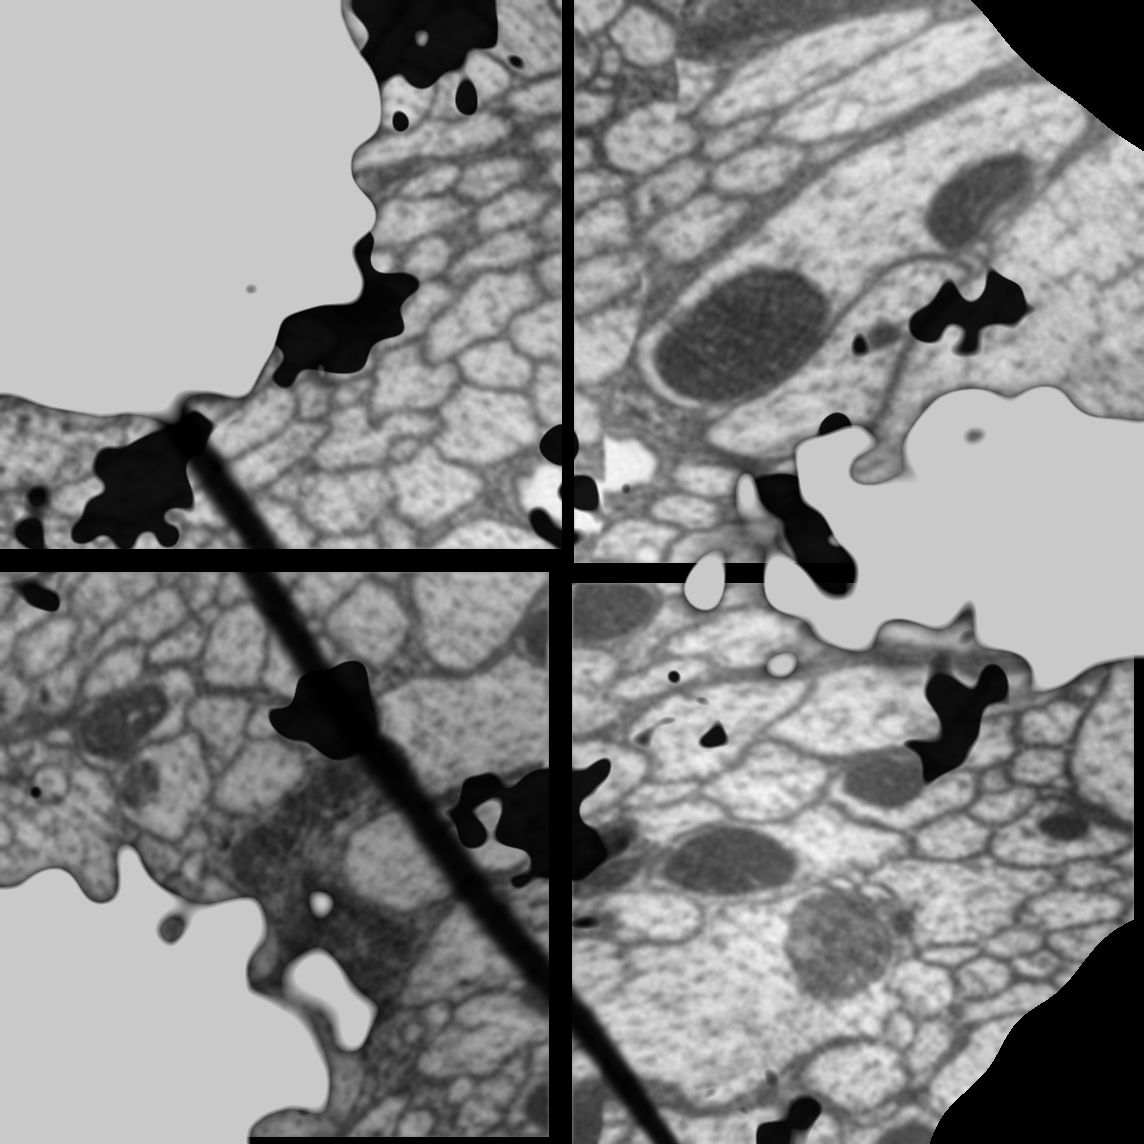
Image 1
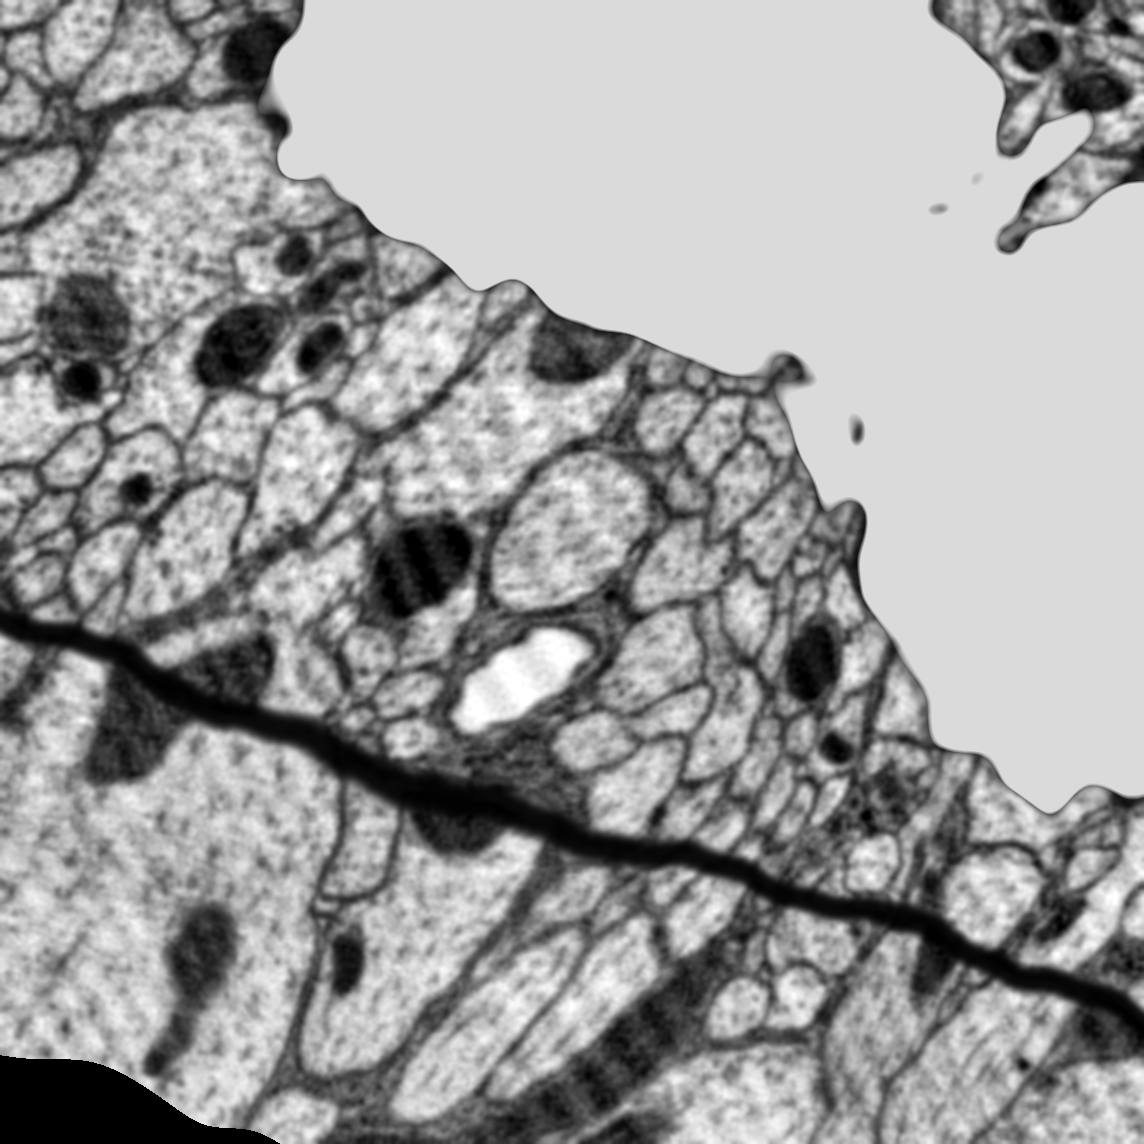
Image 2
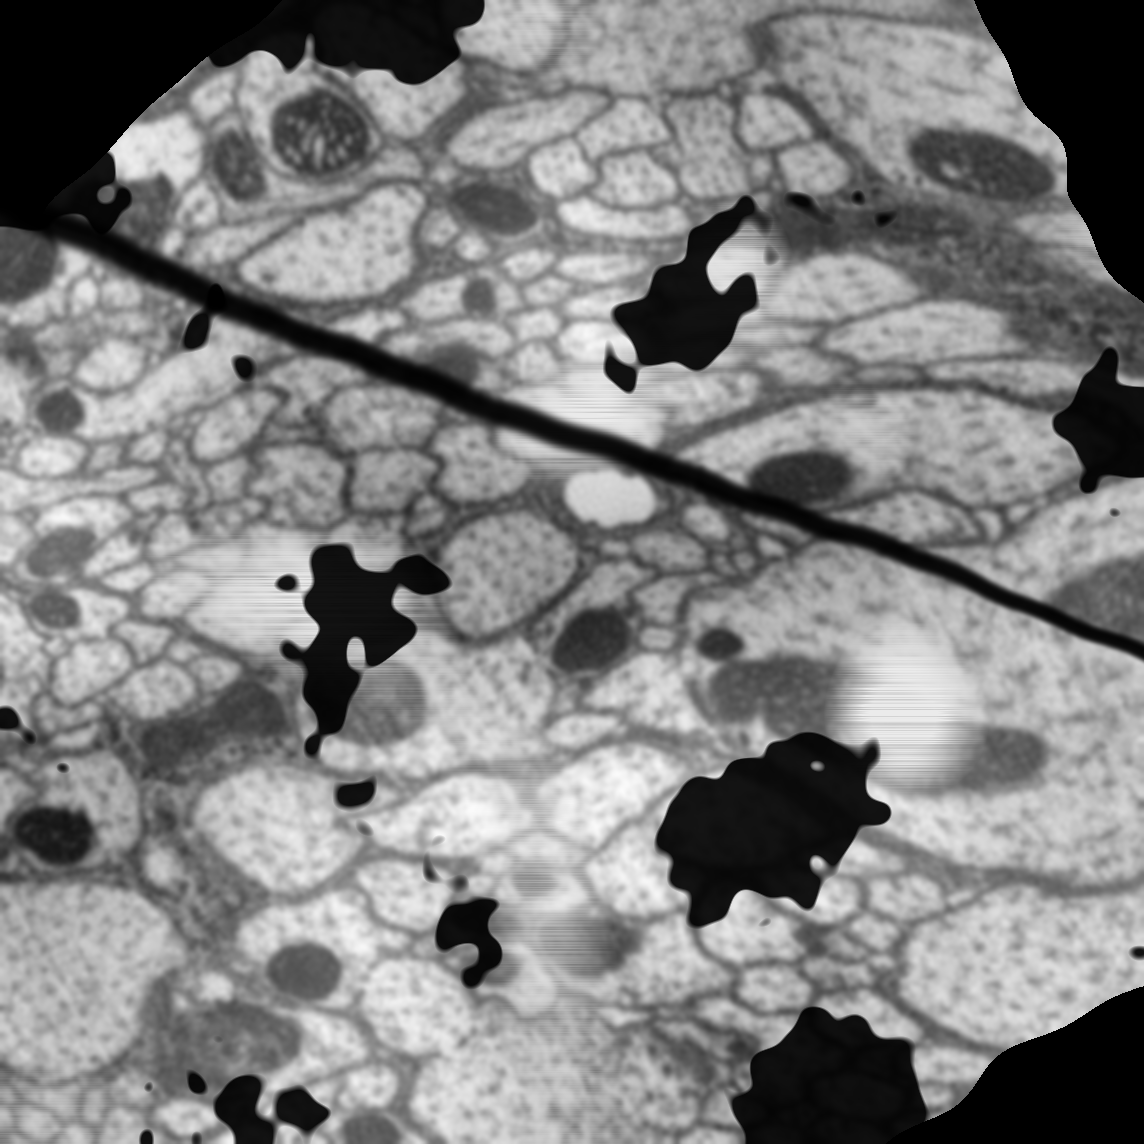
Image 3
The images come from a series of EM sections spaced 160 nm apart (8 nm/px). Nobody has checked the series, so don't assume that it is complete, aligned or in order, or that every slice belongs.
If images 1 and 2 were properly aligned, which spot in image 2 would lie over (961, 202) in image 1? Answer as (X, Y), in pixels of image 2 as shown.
(344, 967)

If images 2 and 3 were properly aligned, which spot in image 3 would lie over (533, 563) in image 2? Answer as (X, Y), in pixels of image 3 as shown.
(556, 568)

